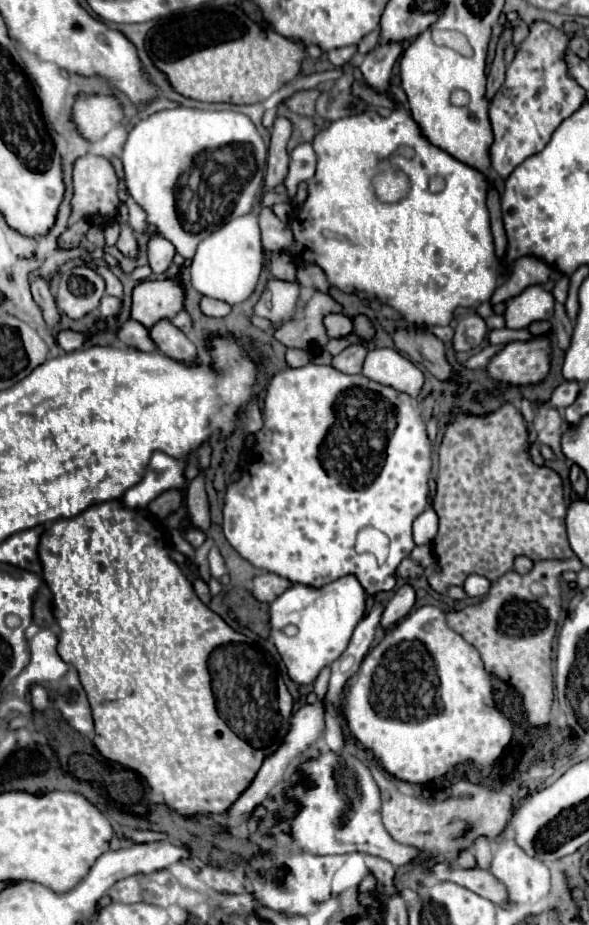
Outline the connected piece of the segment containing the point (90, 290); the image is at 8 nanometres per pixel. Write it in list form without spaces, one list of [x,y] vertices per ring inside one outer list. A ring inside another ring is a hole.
[[[87,266],[71,268],[59,276],[55,302],[57,308],[69,318],[83,318],[87,312],[99,306],[105,294],[103,278]]]

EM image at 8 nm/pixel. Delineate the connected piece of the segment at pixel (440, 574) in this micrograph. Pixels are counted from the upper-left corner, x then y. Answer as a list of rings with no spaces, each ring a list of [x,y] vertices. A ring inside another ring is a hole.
[[[511,404],[501,406],[485,418],[459,416],[445,430],[445,438],[439,448],[437,494],[433,500],[433,510],[439,516],[439,530],[433,540],[433,554],[439,570],[429,570],[427,574],[429,586],[435,592],[445,594],[449,586],[463,586],[471,574],[485,576],[493,582],[513,570],[517,556],[527,556],[531,560],[567,560],[573,556],[565,530],[567,506],[561,478],[547,466],[535,466],[525,452],[525,446],[527,426],[519,410]]]

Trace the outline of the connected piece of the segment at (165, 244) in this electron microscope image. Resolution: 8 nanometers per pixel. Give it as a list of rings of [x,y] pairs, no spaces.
[[[155,236],[147,244],[149,266],[151,266],[151,270],[155,274],[163,274],[169,268],[173,254],[175,254],[175,246],[167,238],[163,238],[163,236]]]

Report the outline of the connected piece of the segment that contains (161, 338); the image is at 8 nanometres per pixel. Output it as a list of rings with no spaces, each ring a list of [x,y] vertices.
[[[159,320],[155,326],[151,326],[149,336],[151,336],[155,348],[159,352],[163,352],[165,356],[169,356],[173,360],[181,360],[181,362],[195,362],[197,360],[195,346],[169,320]]]

